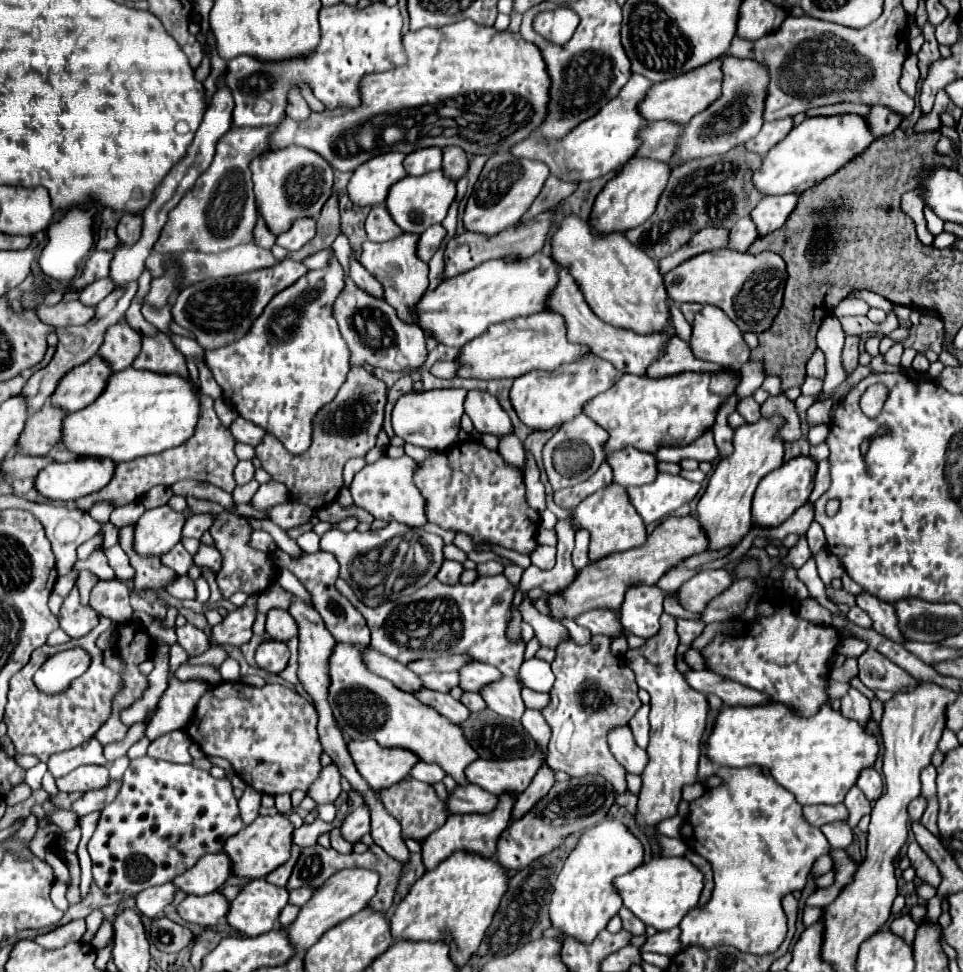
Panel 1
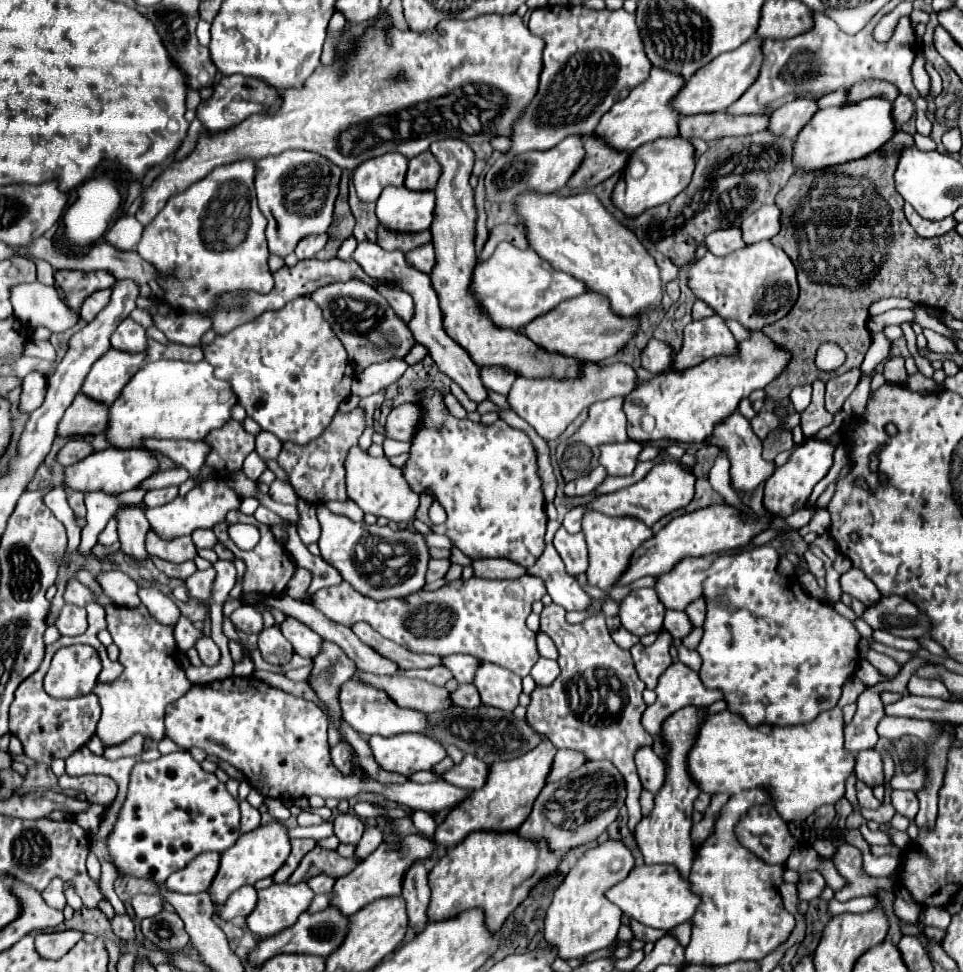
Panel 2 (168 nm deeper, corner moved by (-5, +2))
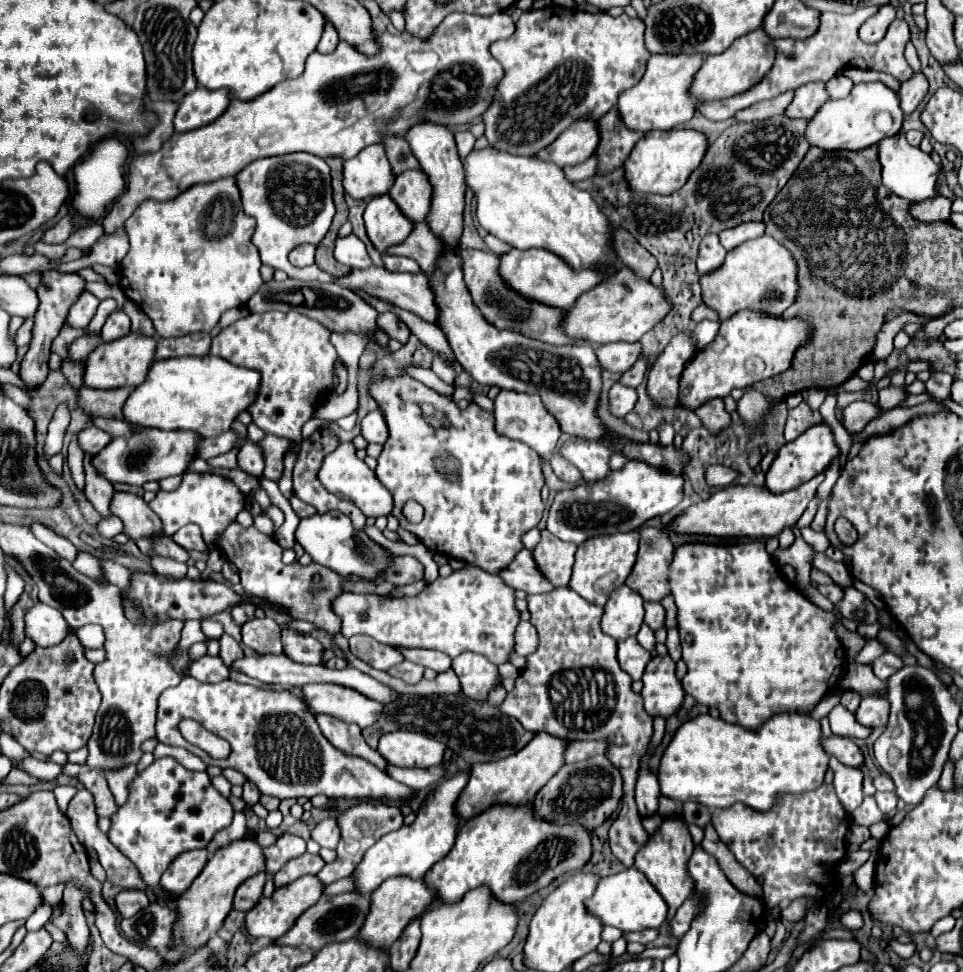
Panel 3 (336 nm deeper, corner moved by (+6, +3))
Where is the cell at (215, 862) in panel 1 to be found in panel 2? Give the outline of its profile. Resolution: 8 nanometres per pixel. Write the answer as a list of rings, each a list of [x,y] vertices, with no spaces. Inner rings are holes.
[[[209,851],[195,857],[187,867],[175,871],[167,881],[167,889],[175,893],[199,893],[207,891],[211,887],[211,881],[215,879],[215,873],[219,871],[221,853]]]

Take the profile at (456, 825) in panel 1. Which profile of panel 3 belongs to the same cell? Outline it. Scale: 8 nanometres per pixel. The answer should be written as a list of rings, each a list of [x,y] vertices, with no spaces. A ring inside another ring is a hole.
[[[540,732],[530,740],[520,752],[498,760],[498,762],[484,762],[484,764],[474,764],[470,782],[466,784],[464,792],[460,794],[456,806],[458,806],[458,816],[462,820],[468,820],[482,810],[486,810],[492,804],[526,804],[532,802],[536,792],[564,766],[564,752],[568,748],[568,740],[552,736],[548,732]]]

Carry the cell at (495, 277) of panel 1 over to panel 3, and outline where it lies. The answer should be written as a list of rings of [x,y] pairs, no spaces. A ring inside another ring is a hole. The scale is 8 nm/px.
[[[530,248],[530,250],[510,250],[508,254],[500,256],[500,276],[508,282],[508,286],[516,288],[522,296],[528,296],[530,300],[544,302],[548,306],[556,306],[562,310],[570,310],[574,302],[588,290],[592,290],[596,284],[600,284],[608,274],[600,272],[596,268],[584,268],[574,270],[570,268],[560,256],[556,256],[550,250],[544,248]]]

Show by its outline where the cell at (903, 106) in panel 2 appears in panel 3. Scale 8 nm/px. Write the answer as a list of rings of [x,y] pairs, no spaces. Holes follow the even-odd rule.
[[[916,72],[910,80],[902,82],[900,86],[900,102],[902,102],[902,108],[904,108],[904,114],[912,114],[916,110],[916,106],[924,100],[924,96],[928,94],[928,80],[922,72]]]

